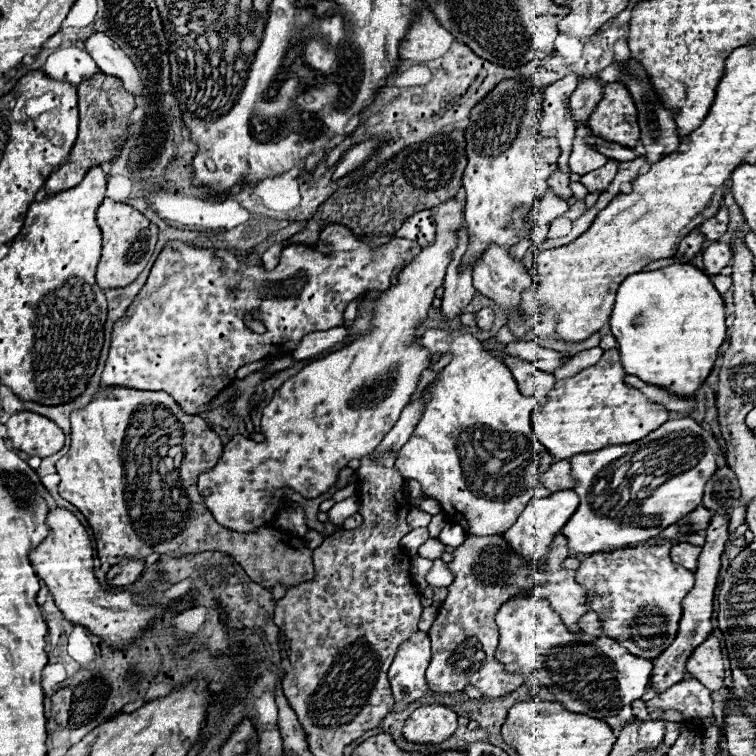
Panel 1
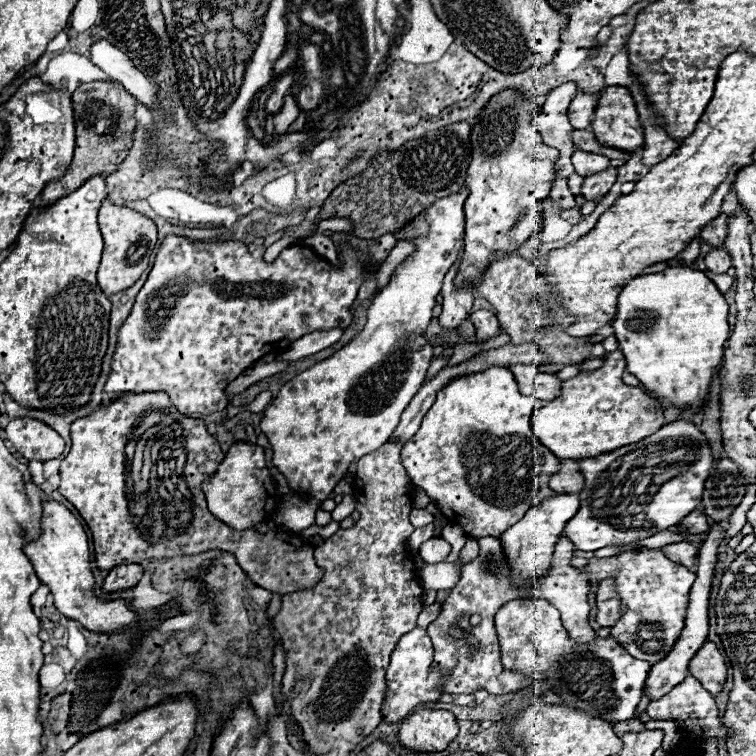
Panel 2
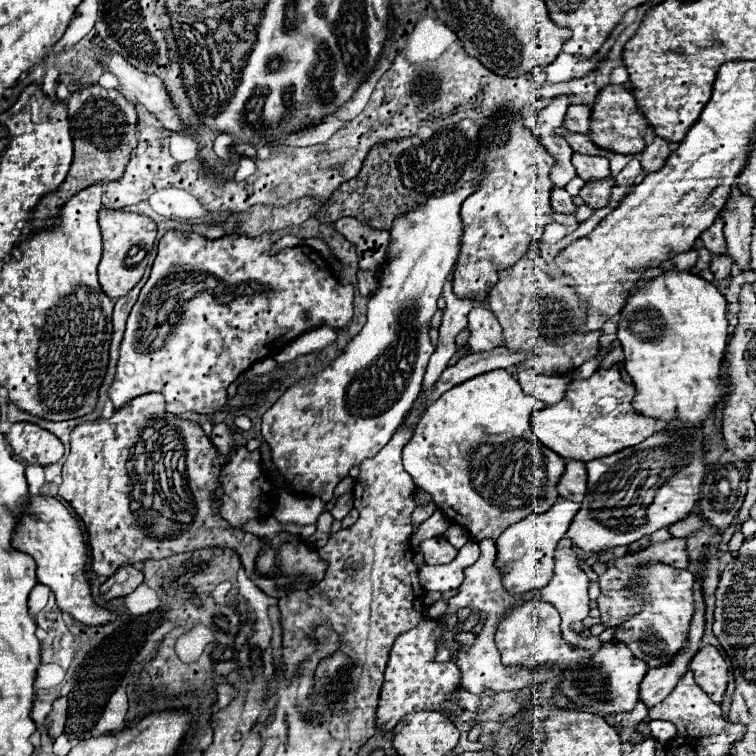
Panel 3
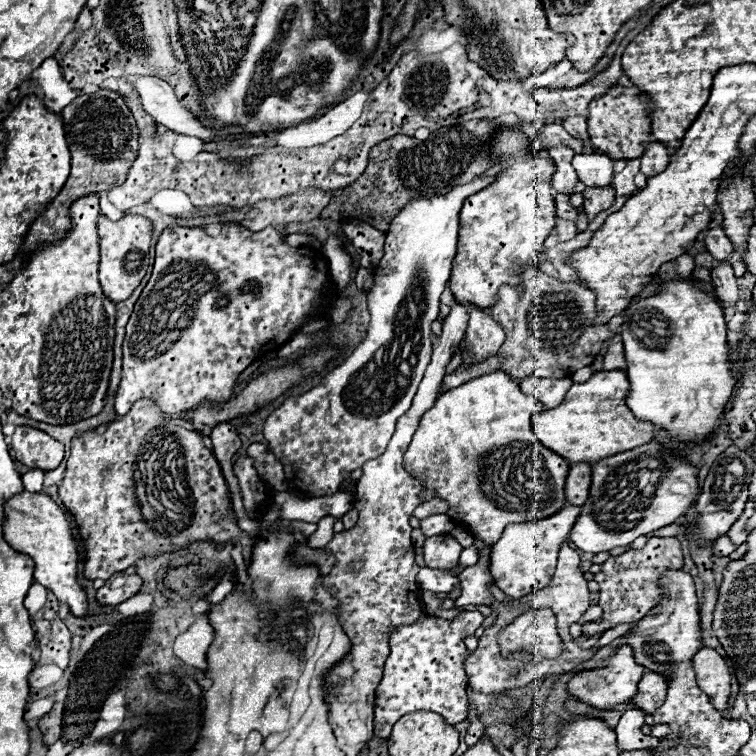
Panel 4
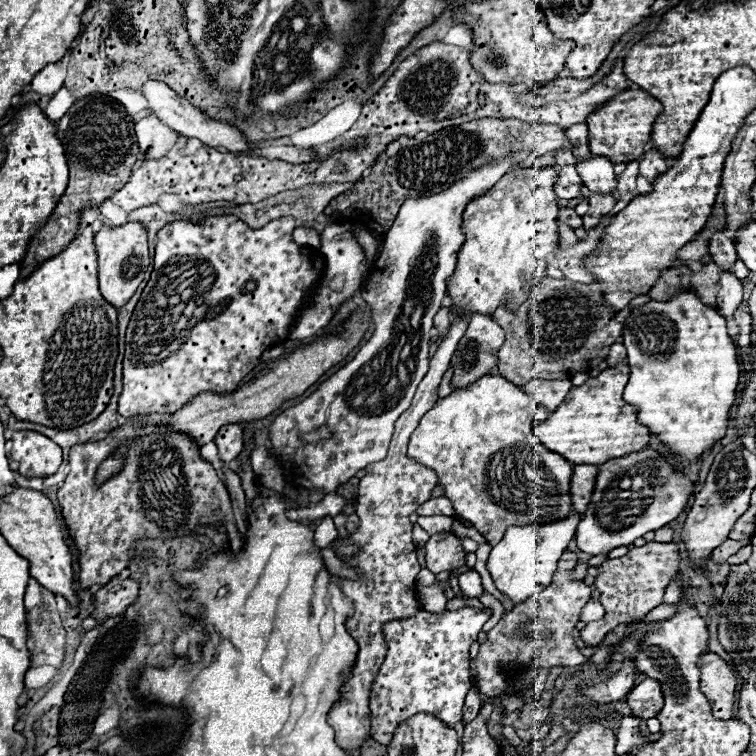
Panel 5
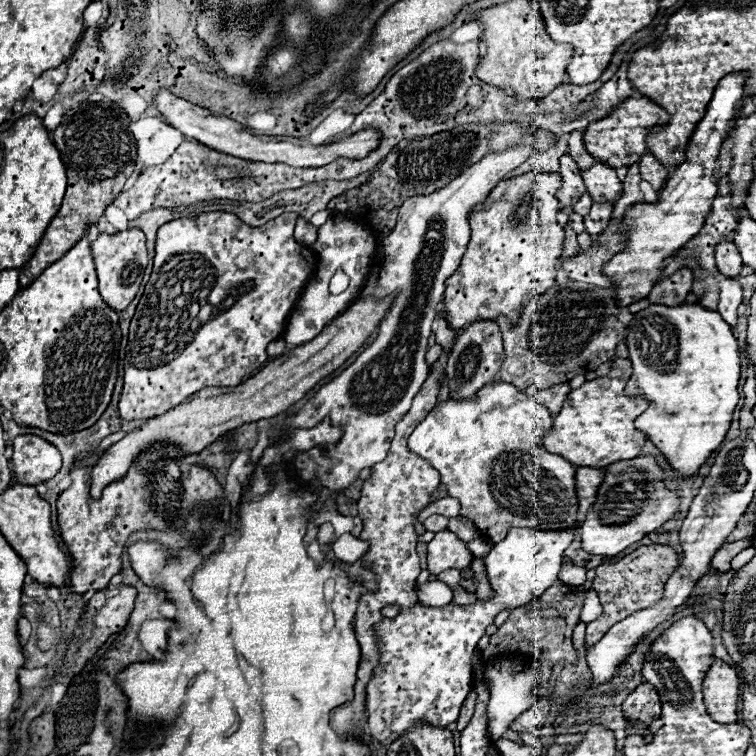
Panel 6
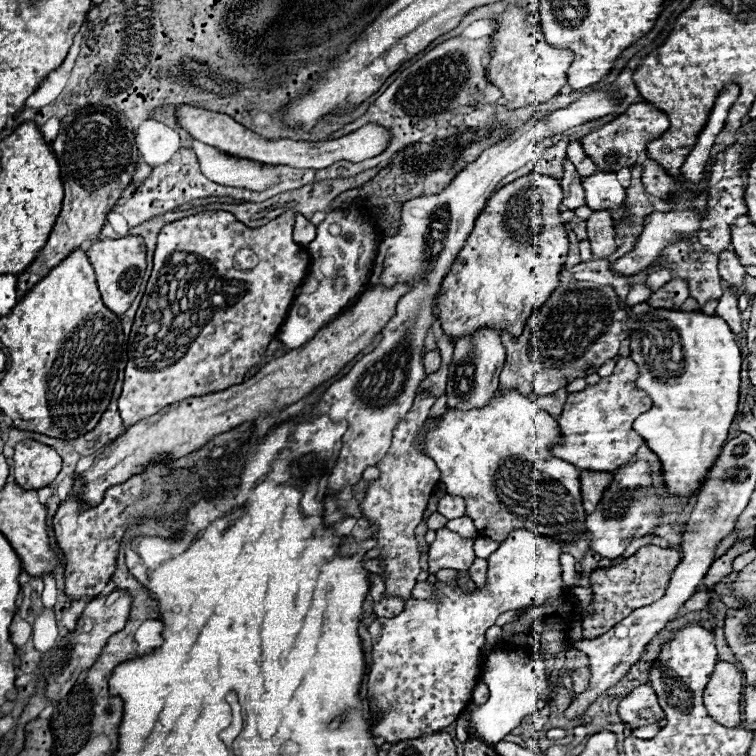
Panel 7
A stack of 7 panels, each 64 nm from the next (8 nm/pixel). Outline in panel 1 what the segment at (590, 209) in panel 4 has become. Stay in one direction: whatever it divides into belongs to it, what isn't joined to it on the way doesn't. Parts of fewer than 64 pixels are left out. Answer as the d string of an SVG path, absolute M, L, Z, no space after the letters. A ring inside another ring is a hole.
M608 160L602 168L584 174L580 182L588 188L588 192L604 192L604 188L608 188L608 184L614 180L616 170L618 170L618 162Z

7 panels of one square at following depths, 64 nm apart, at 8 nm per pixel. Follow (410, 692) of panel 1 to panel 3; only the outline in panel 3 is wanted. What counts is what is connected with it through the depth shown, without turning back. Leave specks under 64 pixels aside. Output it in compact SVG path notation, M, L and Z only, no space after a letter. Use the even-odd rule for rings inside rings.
M436 620L420 622L416 628L400 634L392 646L390 660L384 674L384 686L380 692L380 704L378 704L378 728L380 730L392 730L406 714L418 712L418 710L434 710L434 712L460 712L462 708L456 704L456 698L450 698L458 686L460 686L460 670L454 662L440 664L434 660L436 656L436 640L444 638L452 648L458 648L460 644L454 640L452 632L438 628Z

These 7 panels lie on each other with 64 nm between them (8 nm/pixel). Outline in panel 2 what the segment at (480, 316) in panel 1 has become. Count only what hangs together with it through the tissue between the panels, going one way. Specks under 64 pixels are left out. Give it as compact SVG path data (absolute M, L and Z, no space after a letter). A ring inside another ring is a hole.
M476 310L474 314L470 314L470 320L476 326L476 338L478 338L476 342L484 342L484 340L500 334L498 318L490 310Z

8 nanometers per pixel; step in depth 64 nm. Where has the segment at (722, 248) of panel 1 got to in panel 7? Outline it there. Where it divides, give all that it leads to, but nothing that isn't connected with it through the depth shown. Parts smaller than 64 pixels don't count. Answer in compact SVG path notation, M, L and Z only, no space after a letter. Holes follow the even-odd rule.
M724 286L724 294L718 302L718 308L716 308L716 316L724 318L728 322L728 326L732 328L734 334L738 334L740 338L740 328L742 328L742 320L740 320L740 312L738 312L738 296L740 292L736 288L728 288Z

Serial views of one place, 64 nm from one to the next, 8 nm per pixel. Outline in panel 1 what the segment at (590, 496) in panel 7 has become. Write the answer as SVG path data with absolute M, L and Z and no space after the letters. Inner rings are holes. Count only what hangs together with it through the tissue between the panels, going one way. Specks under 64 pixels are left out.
M558 460L558 462L554 462L554 464L544 472L542 484L544 484L544 488L548 488L550 492L574 488L574 480L572 480L572 476L570 476L570 462L568 462L568 460Z

